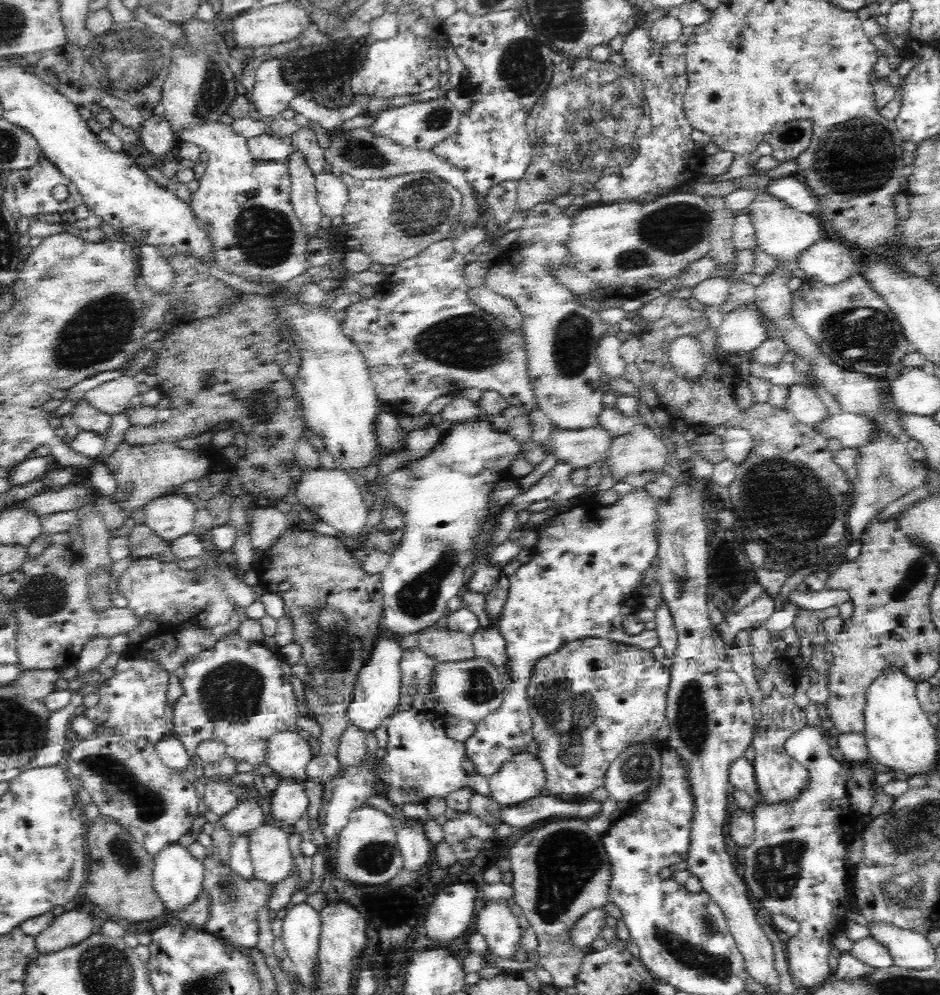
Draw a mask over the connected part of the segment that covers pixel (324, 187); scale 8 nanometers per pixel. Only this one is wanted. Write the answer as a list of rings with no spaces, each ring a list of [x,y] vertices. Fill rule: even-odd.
[[[322,172],[314,176],[314,185],[316,185],[316,200],[324,216],[331,219],[342,216],[348,202],[346,183],[339,176]]]

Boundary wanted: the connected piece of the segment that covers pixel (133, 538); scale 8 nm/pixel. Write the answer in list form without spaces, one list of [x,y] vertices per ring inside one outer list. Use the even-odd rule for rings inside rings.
[[[146,524],[134,525],[127,541],[133,559],[154,558],[159,562],[174,562],[178,559],[172,551],[171,541],[156,534]]]

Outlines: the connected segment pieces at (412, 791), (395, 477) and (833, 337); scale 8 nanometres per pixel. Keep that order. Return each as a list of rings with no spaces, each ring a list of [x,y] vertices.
[[[412,706],[409,710],[396,711],[387,722],[388,745],[386,756],[381,759],[370,760],[368,756],[362,759],[360,766],[352,766],[348,772],[339,770],[337,779],[334,782],[332,798],[324,806],[324,818],[327,834],[334,835],[340,833],[348,825],[350,814],[355,812],[360,806],[366,804],[371,798],[373,791],[377,790],[378,785],[382,785],[387,792],[384,796],[395,807],[402,808],[404,804],[425,804],[430,799],[446,799],[452,792],[460,791],[460,788],[468,788],[474,793],[489,797],[490,777],[484,777],[476,773],[464,771],[462,762],[466,755],[465,742],[456,742],[446,735],[443,719],[438,718],[433,711],[418,710]]]
[[[465,421],[462,423],[455,423],[452,428],[449,428],[444,433],[440,442],[436,445],[436,448],[428,454],[428,456],[419,458],[415,463],[408,465],[407,467],[391,469],[389,475],[385,478],[385,485],[383,488],[389,492],[389,495],[385,498],[386,501],[390,501],[398,512],[402,514],[404,521],[403,526],[405,531],[399,544],[399,547],[394,550],[389,561],[388,568],[381,574],[381,589],[383,592],[384,612],[383,619],[381,620],[382,628],[388,631],[388,635],[392,635],[394,641],[399,642],[400,638],[406,638],[410,634],[416,634],[417,636],[427,630],[427,628],[434,627],[436,622],[444,616],[444,612],[447,612],[446,604],[450,598],[459,596],[462,593],[462,586],[464,586],[464,570],[466,566],[473,560],[473,545],[476,534],[480,534],[480,528],[484,526],[486,518],[488,518],[488,500],[490,500],[490,490],[492,490],[492,484],[496,480],[505,478],[508,476],[508,468],[512,465],[512,460],[516,458],[516,454],[520,452],[520,446],[518,441],[507,431],[496,431],[492,425],[484,421]]]
[[[861,274],[834,286],[804,280],[794,292],[789,318],[798,327],[795,333],[808,336],[822,354],[854,372],[883,377],[889,366],[899,366],[900,359],[911,352],[892,310]]]

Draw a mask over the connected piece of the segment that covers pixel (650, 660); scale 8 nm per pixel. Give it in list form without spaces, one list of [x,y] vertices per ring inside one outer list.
[[[572,640],[572,642],[560,647],[556,652],[538,658],[538,660],[532,664],[532,672],[529,673],[528,686],[526,687],[528,687],[529,713],[533,720],[532,732],[534,740],[536,740],[540,747],[540,751],[536,756],[540,760],[540,763],[544,765],[546,794],[563,799],[573,799],[575,797],[588,796],[591,792],[594,792],[596,788],[604,787],[608,768],[616,762],[616,758],[619,758],[624,750],[638,744],[643,744],[644,740],[652,738],[652,736],[657,736],[658,730],[668,722],[665,710],[667,707],[667,690],[669,689],[670,682],[669,671],[665,669],[662,661],[657,661],[654,658],[654,653],[651,650],[640,649],[613,640]]]

